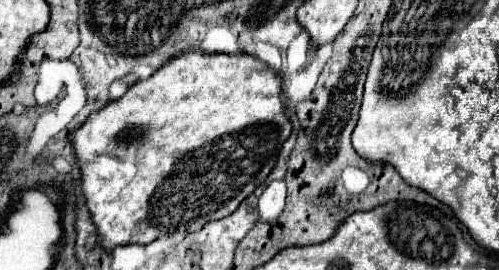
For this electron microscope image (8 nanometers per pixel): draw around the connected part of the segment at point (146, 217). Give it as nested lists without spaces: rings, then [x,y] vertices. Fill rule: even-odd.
[[[199,49],[185,51],[177,57],[173,57],[169,63],[165,63],[161,69],[157,69],[151,77],[135,83],[129,87],[129,91],[119,97],[117,101],[107,103],[103,109],[95,111],[89,115],[89,119],[73,133],[69,133],[69,145],[73,147],[75,159],[79,163],[81,171],[81,191],[87,201],[87,209],[91,213],[91,221],[97,227],[97,235],[101,237],[101,249],[111,253],[119,245],[147,245],[155,241],[161,235],[169,235],[175,231],[181,233],[195,233],[199,231],[205,223],[223,219],[231,215],[239,203],[249,197],[257,185],[265,181],[265,177],[271,173],[275,167],[275,159],[279,153],[279,147],[291,133],[291,123],[283,115],[283,99],[281,99],[281,79],[267,69],[263,63],[259,63],[253,55],[243,55],[243,53],[203,53]]]

